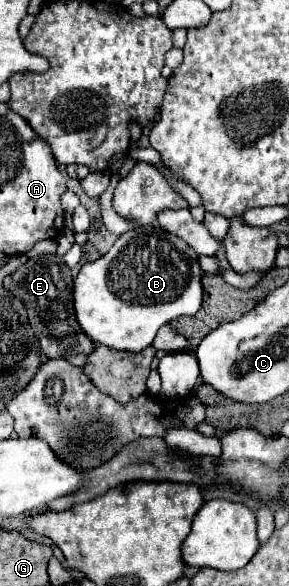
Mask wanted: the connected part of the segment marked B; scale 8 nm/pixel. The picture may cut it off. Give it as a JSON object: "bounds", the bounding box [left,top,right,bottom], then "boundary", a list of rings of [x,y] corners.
{"bounds":[73,226,203,352],"boundary":[[[157,226],[133,228],[123,236],[119,236],[119,240],[105,256],[81,266],[75,278],[75,292],[73,292],[75,314],[81,328],[85,330],[85,334],[89,334],[89,338],[93,338],[95,344],[105,344],[115,350],[137,352],[153,342],[161,326],[169,324],[175,318],[195,316],[199,312],[203,302],[201,278],[203,272],[199,268],[199,256],[177,234],[171,234]]]}

